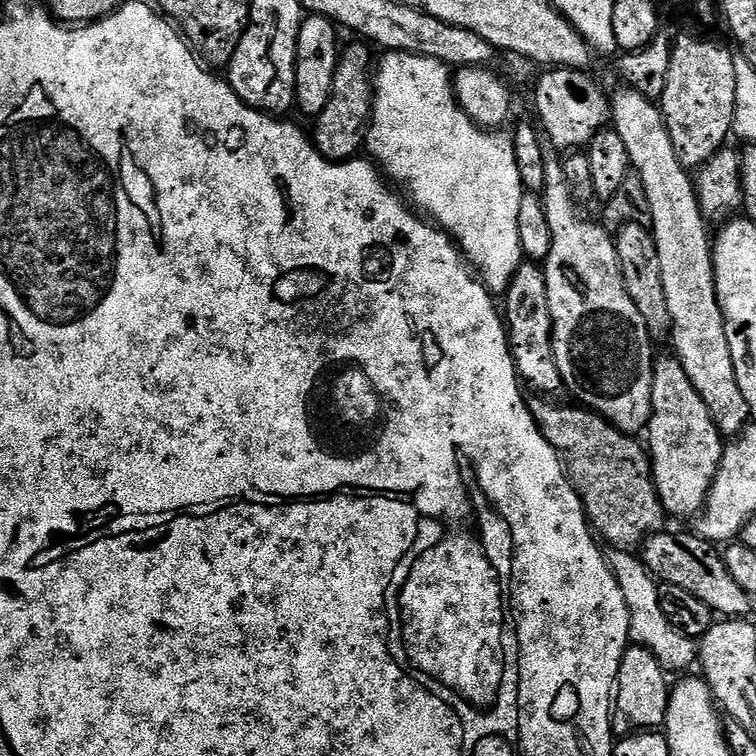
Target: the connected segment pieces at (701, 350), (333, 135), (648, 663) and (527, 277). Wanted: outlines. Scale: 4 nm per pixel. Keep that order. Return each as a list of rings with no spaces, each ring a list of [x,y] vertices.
[[[620,86],[620,89],[610,96],[612,102],[612,119],[610,121],[611,127],[618,134],[622,134],[622,142],[626,145],[626,154],[630,154],[630,162],[633,169],[642,178],[642,186],[646,190],[646,198],[648,199],[647,215],[652,216],[652,224],[650,223],[650,231],[654,242],[658,246],[658,259],[662,266],[662,286],[666,286],[666,302],[670,306],[670,318],[672,319],[672,331],[670,333],[670,341],[676,349],[674,355],[679,360],[680,365],[686,370],[686,378],[690,378],[690,382],[694,386],[694,390],[698,390],[698,394],[702,394],[702,402],[706,402],[706,410],[710,410],[710,418],[718,426],[720,435],[725,438],[735,438],[749,427],[750,417],[748,414],[748,403],[746,402],[746,394],[742,394],[742,386],[738,386],[738,374],[734,366],[734,358],[730,354],[730,342],[726,342],[726,326],[724,325],[724,315],[720,309],[720,303],[716,297],[716,270],[712,266],[712,254],[714,251],[713,245],[710,243],[710,236],[708,240],[709,221],[706,219],[704,212],[700,208],[700,200],[696,196],[696,186],[693,177],[690,175],[689,169],[682,166],[682,162],[678,162],[678,154],[674,154],[674,142],[670,142],[670,130],[664,121],[664,114],[660,111],[657,101],[648,99],[636,88],[627,86]]]
[[[356,42],[345,47],[342,59],[334,74],[334,90],[326,110],[315,117],[316,132],[311,133],[312,143],[328,160],[343,162],[361,155],[368,139],[368,125],[372,123],[372,97],[374,95],[374,56],[367,43]]]
[[[640,644],[624,649],[624,657],[616,675],[614,703],[612,706],[612,731],[617,737],[631,736],[661,727],[668,713],[670,695],[669,673],[659,664],[658,658]]]
[[[536,262],[521,263],[503,300],[502,316],[508,329],[508,349],[512,351],[512,361],[516,363],[516,370],[521,381],[527,387],[529,384],[530,387],[537,388],[540,391],[537,393],[540,394],[561,391],[562,381],[552,345],[548,283],[544,277],[543,267]]]

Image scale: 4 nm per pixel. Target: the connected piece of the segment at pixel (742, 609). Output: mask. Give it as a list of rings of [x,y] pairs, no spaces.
[[[661,530],[643,545],[642,559],[648,571],[656,577],[660,584],[682,586],[694,594],[694,598],[702,598],[706,606],[720,618],[744,618],[752,608],[753,597],[734,578],[730,578],[730,570],[726,570],[726,562],[721,549],[707,541],[699,534],[692,536],[675,536],[669,530]]]

